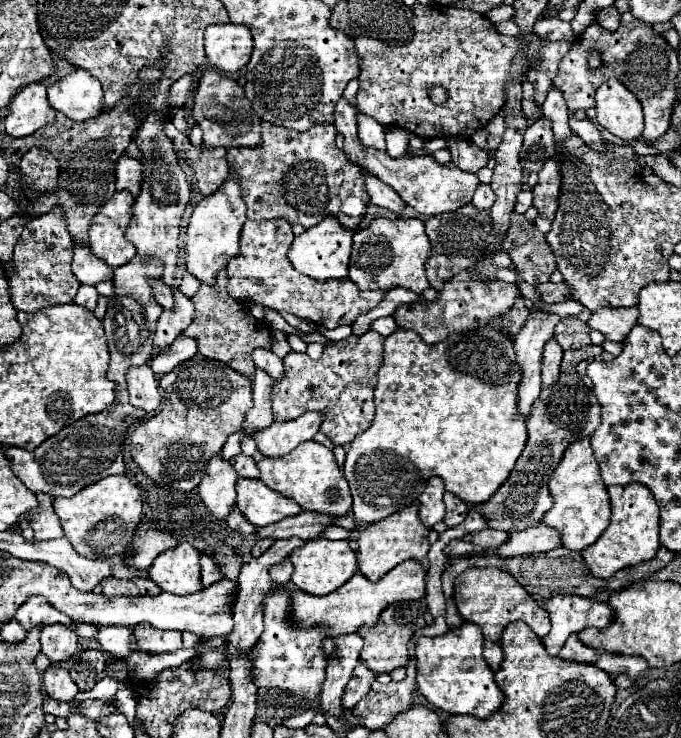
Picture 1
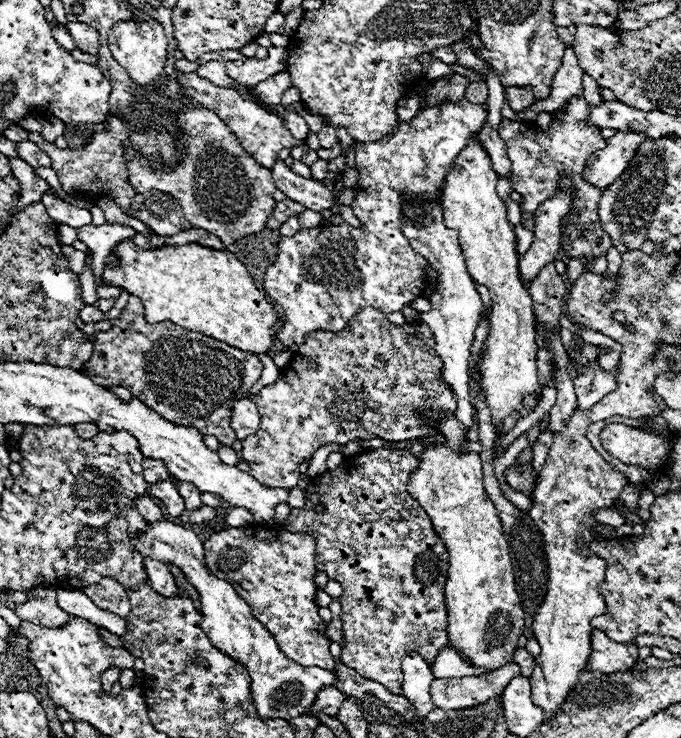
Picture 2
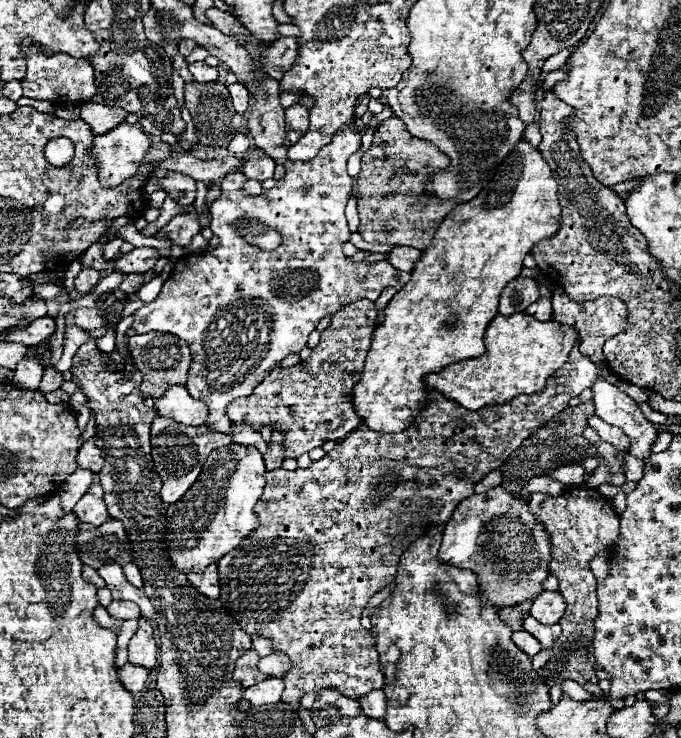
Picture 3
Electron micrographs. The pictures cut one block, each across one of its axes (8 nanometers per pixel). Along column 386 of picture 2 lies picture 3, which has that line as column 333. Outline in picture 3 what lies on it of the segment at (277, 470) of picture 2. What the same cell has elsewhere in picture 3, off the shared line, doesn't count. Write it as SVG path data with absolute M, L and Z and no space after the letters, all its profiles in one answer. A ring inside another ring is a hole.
M358 300L338 310L332 324L322 330L320 344L304 362L290 368L274 368L250 396L228 404L226 414L230 420L250 424L254 430L266 424L280 428L286 436L286 458L298 458L328 440L344 440L362 422L352 406L352 388L362 376L376 318L378 310L370 300Z

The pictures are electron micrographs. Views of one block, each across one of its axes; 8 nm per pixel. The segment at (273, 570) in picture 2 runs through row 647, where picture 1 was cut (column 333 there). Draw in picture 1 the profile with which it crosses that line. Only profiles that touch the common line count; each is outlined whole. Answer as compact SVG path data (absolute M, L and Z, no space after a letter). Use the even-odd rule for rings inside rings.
M246 220L240 234L240 254L228 262L228 294L236 300L254 300L278 312L312 320L324 328L354 324L360 314L370 312L382 302L386 290L360 292L350 278L320 282L298 274L288 260L288 248L292 240L292 226L286 220Z

